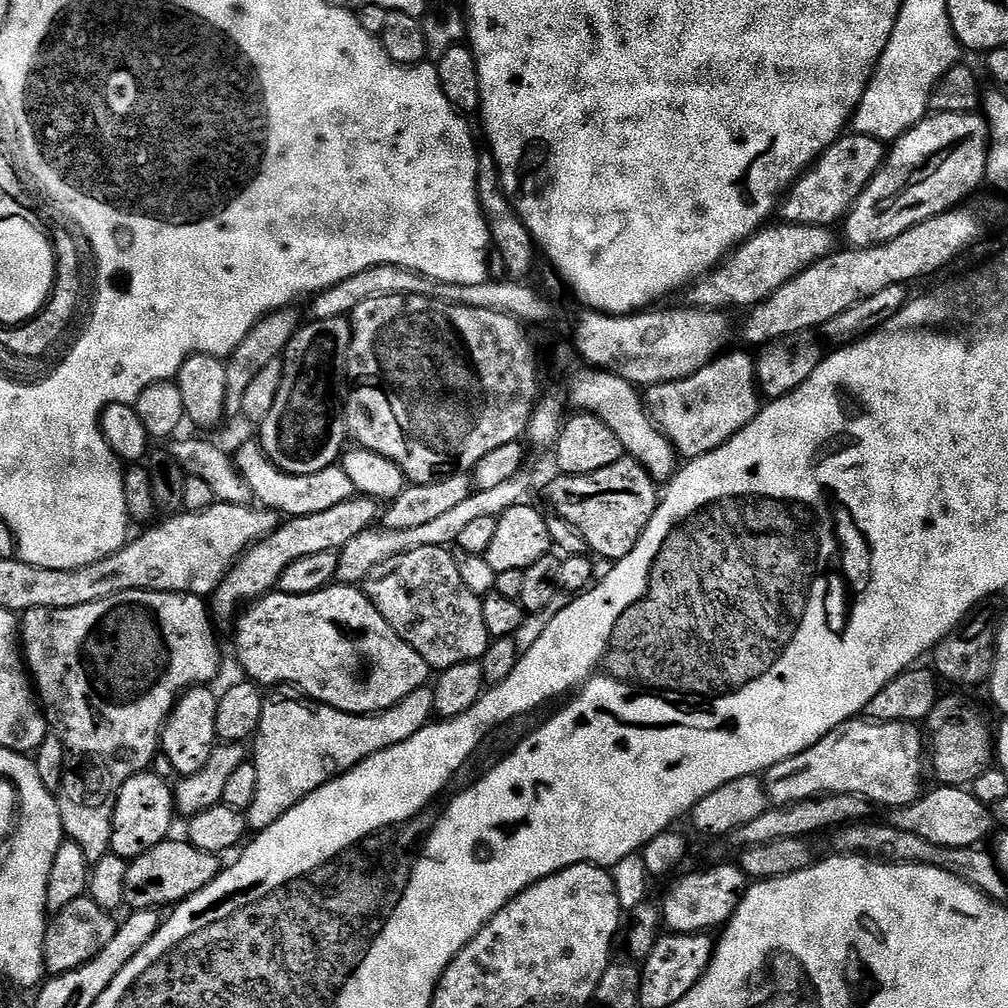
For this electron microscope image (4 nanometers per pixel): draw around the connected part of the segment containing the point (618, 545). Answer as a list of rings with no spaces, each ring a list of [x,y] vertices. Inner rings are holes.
[[[625,458],[614,462],[614,466],[606,466],[606,470],[594,470],[594,474],[585,476],[557,475],[557,480],[548,488],[548,500],[556,507],[556,512],[573,529],[582,530],[587,544],[597,557],[605,556],[608,562],[615,562],[626,558],[630,550],[640,540],[640,535],[646,530],[650,518],[656,513],[658,503],[657,481],[636,460]]]

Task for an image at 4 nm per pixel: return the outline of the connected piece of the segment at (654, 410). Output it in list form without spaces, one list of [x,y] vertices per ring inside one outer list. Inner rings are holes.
[[[731,352],[717,356],[712,363],[686,378],[654,384],[647,389],[646,404],[650,415],[659,424],[660,431],[674,441],[681,457],[691,458],[712,452],[734,438],[734,434],[742,431],[760,413],[762,393],[756,379],[757,361],[748,352]]]

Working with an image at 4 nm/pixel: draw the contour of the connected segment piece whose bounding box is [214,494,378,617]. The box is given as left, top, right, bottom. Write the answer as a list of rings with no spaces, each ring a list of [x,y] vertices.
[[[353,494],[346,502],[338,502],[338,506],[330,506],[330,510],[322,510],[322,514],[294,516],[287,522],[281,523],[276,531],[271,532],[263,540],[257,540],[224,577],[214,593],[215,615],[235,617],[241,607],[240,600],[253,601],[268,595],[279,585],[284,571],[294,562],[298,562],[298,558],[343,550],[350,542],[354,542],[354,538],[358,538],[358,534],[369,531],[375,525],[372,524],[375,520],[377,523],[376,507],[378,507],[377,501],[372,497]]]

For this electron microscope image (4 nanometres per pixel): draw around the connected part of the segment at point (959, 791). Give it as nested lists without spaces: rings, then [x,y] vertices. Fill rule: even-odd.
[[[939,785],[928,791],[912,805],[889,809],[884,816],[885,823],[894,829],[918,834],[932,845],[970,846],[979,845],[995,829],[991,809],[980,802],[973,793],[962,786]]]

